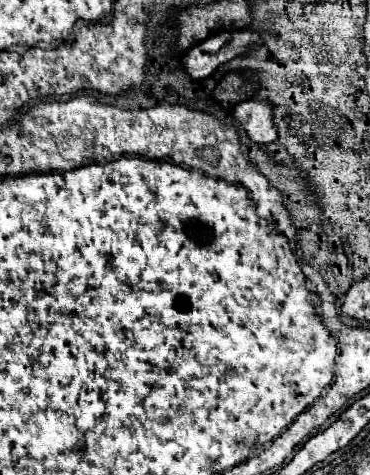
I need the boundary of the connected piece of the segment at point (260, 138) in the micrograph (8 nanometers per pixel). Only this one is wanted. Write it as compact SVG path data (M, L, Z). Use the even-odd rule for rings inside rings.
M248 100L236 106L236 120L246 128L248 136L256 144L268 144L278 138L278 130L272 122L272 106L266 100Z

